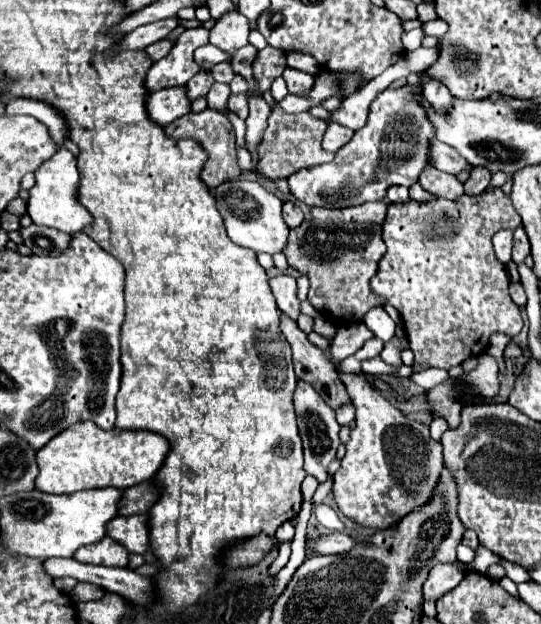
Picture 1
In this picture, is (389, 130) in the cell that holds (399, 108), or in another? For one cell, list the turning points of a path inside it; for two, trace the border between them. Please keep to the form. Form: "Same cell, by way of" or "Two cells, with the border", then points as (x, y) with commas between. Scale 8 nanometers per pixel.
Same cell, by way of (396, 119)

